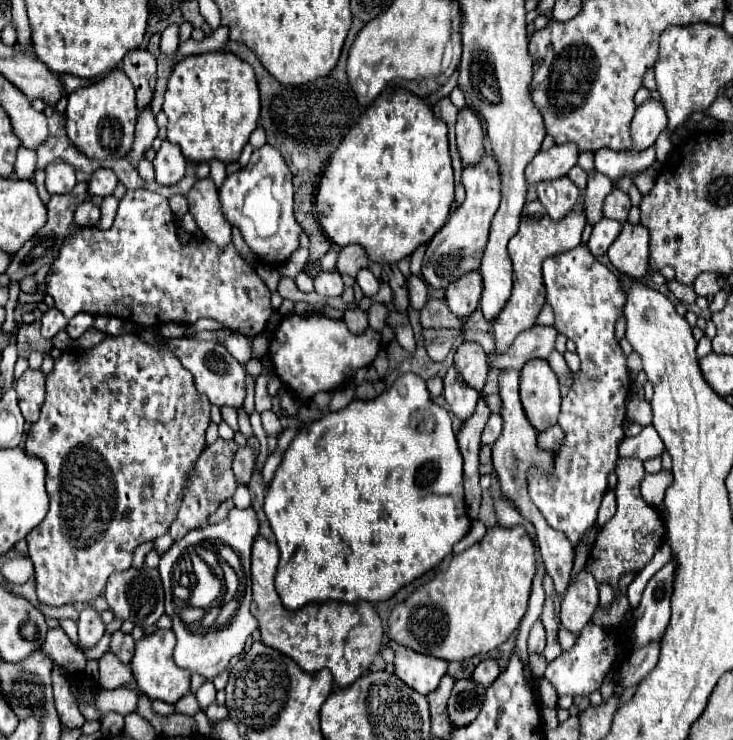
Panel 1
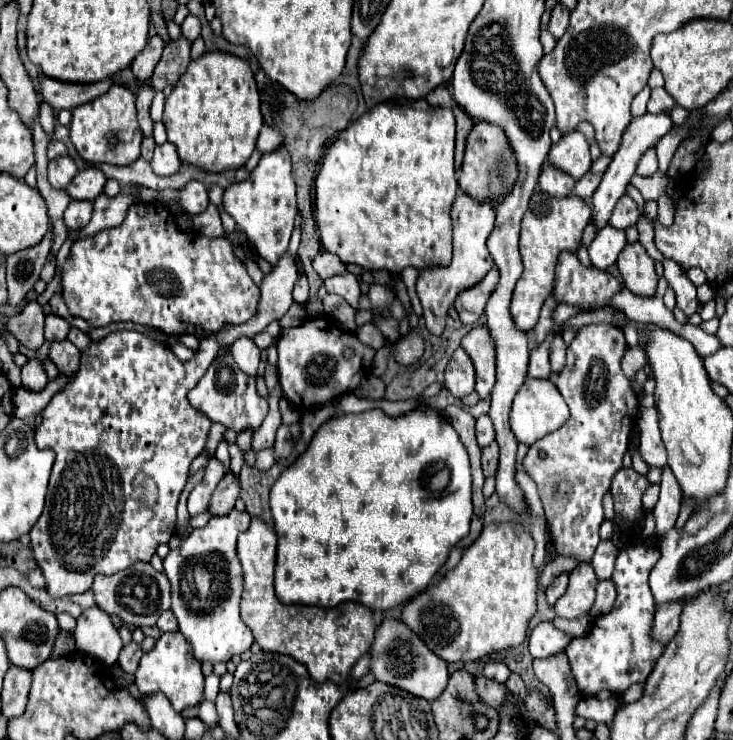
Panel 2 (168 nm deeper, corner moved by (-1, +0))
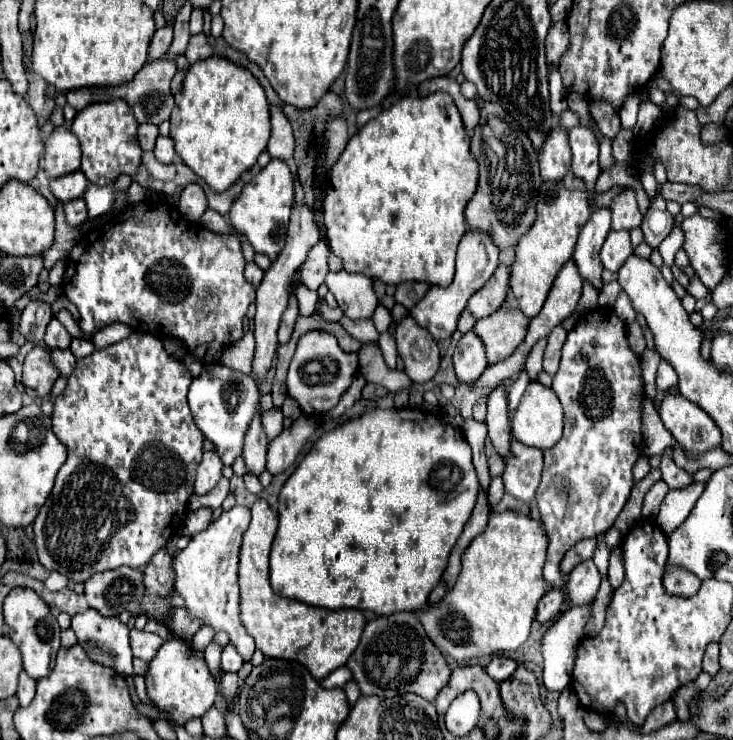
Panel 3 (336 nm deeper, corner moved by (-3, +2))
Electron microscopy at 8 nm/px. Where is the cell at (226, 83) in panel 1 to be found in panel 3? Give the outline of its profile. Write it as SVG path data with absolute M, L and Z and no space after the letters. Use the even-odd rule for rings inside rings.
M223 56L191 64L183 88L175 94L171 138L181 160L215 192L227 190L241 172L249 170L269 140L269 104L263 86L243 66Z

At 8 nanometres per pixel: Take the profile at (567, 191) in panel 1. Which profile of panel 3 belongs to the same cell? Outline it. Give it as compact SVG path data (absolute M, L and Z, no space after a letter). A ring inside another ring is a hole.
M553 128L549 140L539 152L541 178L547 182L561 182L571 170L571 150L567 142L567 130Z

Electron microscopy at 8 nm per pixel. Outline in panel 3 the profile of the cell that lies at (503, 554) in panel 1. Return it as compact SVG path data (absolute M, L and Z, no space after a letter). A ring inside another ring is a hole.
M501 512L491 514L489 524L483 534L479 534L461 556L461 572L453 588L445 594L443 600L435 604L427 604L423 610L417 610L417 618L421 620L427 636L433 644L447 656L457 662L489 656L495 652L513 652L517 650L531 632L531 622L537 612L537 604L541 596L547 592L543 580L543 564L547 552L547 536L539 522L521 514L521 512Z

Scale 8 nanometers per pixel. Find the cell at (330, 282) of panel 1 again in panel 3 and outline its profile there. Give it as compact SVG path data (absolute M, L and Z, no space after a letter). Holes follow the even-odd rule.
M345 270L329 272L325 284L351 320L371 316L379 304L371 280L363 274L349 274Z

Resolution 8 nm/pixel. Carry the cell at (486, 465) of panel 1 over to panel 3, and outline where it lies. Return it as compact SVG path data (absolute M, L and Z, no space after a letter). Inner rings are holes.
M491 440L485 442L485 454L487 454L487 464L489 464L489 474L491 474L491 476L501 476L501 474L503 474L503 468L505 468L505 462L503 462L503 458L497 454L497 450L493 448Z

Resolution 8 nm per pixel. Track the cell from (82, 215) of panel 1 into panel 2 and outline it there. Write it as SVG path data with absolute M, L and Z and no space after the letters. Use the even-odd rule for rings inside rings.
M71 200L65 210L65 224L69 230L81 230L89 224L93 214L93 202L89 200Z

